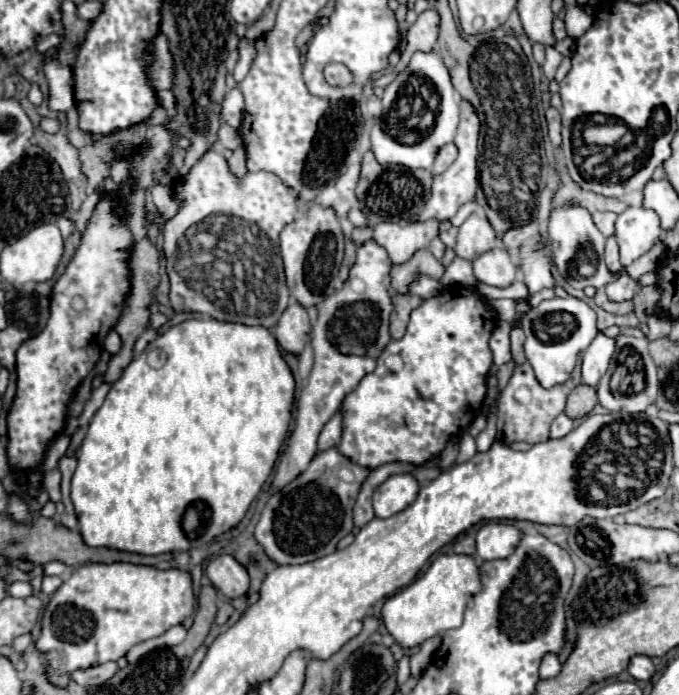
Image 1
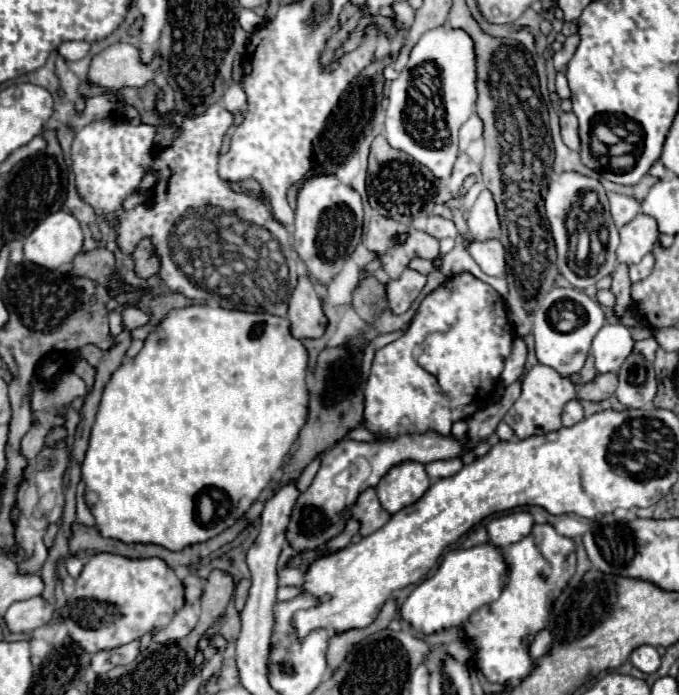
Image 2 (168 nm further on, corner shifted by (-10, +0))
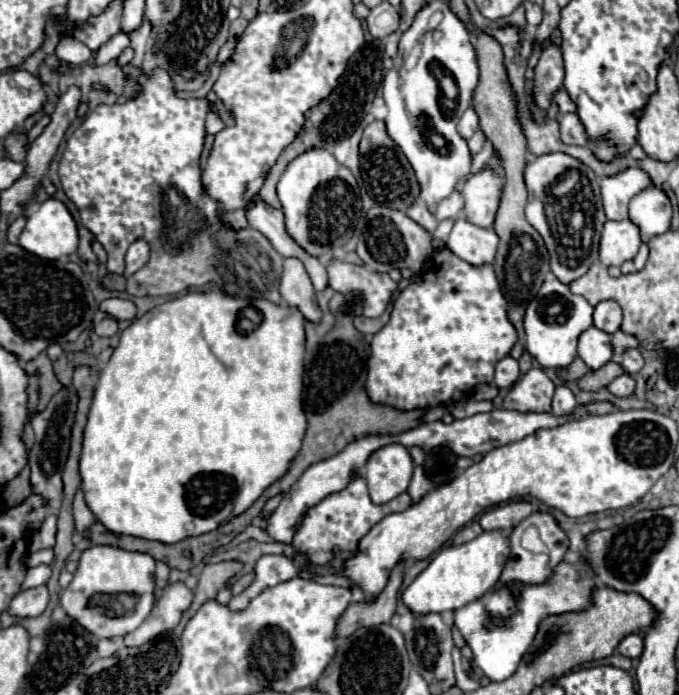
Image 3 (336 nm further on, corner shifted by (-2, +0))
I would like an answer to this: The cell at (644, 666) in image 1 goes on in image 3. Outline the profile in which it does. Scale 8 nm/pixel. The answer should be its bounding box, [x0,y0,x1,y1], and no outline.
[617,634,643,658]

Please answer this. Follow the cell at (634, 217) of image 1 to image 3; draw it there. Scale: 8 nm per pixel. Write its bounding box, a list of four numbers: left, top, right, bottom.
[599,220,641,266]

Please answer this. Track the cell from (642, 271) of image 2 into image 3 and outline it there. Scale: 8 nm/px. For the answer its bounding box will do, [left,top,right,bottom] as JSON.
[623,244,649,272]

